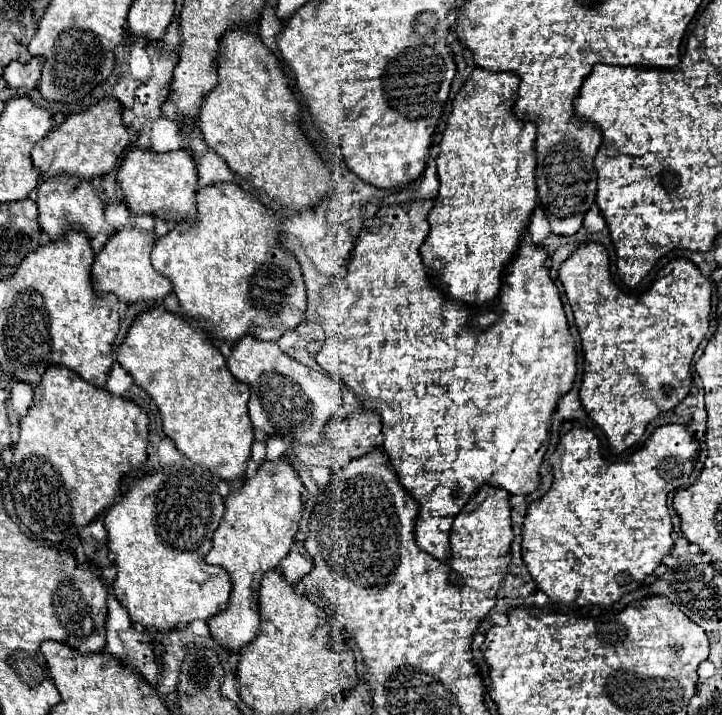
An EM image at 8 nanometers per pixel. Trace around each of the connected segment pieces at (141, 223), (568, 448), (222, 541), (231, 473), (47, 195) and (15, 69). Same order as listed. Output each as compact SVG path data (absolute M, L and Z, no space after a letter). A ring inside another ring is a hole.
M149 214L131 216L129 222L109 238L101 254L95 256L93 270L91 270L97 294L101 296L115 294L127 306L129 304L149 304L151 306L155 302L165 300L165 296L171 294L171 282L165 276L157 274L149 260L151 248L155 244L153 224L155 224L155 218Z
M665 424L665 426L659 426L651 434L651 438L645 442L645 446L641 450L633 452L633 456L629 456L625 460L619 460L619 462L611 462L611 460L605 460L601 456L599 438L593 432L589 432L587 428L573 428L563 438L565 440L557 444L557 448L555 448L555 452L551 456L553 484L551 484L549 492L527 508L527 516L525 516L525 522L523 522L523 542L521 542L521 546L523 546L523 562L527 564L529 574L535 580L537 588L541 592L545 592L553 604L557 604L557 606L603 606L603 608L607 608L607 606L613 606L615 602L619 602L623 594L637 590L643 584L643 580L649 574L653 574L653 570L661 564L663 556L671 554L671 550L673 550L673 538L671 538L673 524L671 524L671 516L669 516L665 500L667 500L667 494L671 490L687 484L689 474L693 472L693 462L697 458L697 442L693 440L693 436L687 432L685 426L681 426L681 424Z
M281 458L277 462L263 462L257 474L247 478L243 486L225 500L225 514L213 534L213 548L205 556L205 562L221 566L231 578L231 596L227 608L207 622L211 638L229 652L243 650L259 634L259 582L265 572L275 570L289 554L305 508L303 496L305 486L301 484L297 472L287 460Z
M161 306L147 310L129 328L127 338L117 350L117 362L133 376L133 382L143 388L157 404L163 420L163 432L175 442L175 448L181 454L185 454L193 464L207 468L213 476L227 484L235 484L245 476L253 444L253 426L247 414L249 386L233 378L221 352L203 332L191 328L191 324L183 316L171 314Z
M57 176L43 180L37 192L37 208L39 208L39 224L49 234L51 240L59 240L65 236L67 230L81 230L89 238L97 234L111 236L115 230L105 222L103 216L103 204L99 196L93 192L93 186L79 178L69 176Z
M33 58L29 64L11 62L3 72L3 80L5 80L7 88L19 90L19 92L31 92L37 86L41 68L43 68L41 58Z

